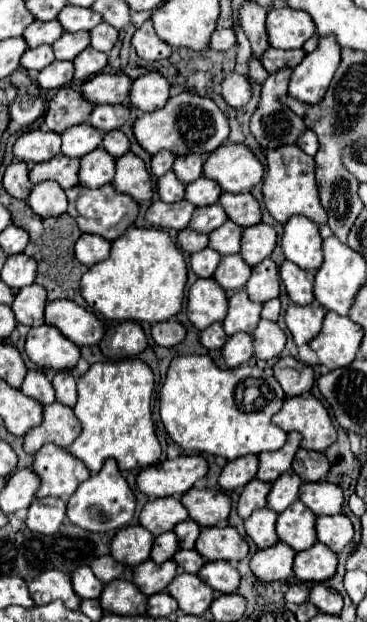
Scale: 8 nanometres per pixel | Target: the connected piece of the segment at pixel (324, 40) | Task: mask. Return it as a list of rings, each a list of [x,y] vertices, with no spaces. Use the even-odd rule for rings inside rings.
[[[333,34],[321,36],[317,48],[303,58],[301,64],[293,68],[289,94],[307,104],[317,104],[339,68],[341,62],[341,46]]]

